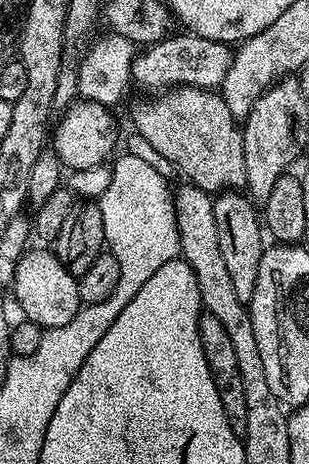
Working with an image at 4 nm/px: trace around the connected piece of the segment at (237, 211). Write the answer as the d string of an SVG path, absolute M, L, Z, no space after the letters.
M228 189L218 192L213 199L213 217L217 221L217 241L221 245L221 258L225 260L225 266L229 278L233 281L233 289L242 303L250 304L253 297L253 289L257 281L257 269L261 265L261 257L265 250L265 231L261 226L261 215L257 207L242 190Z

